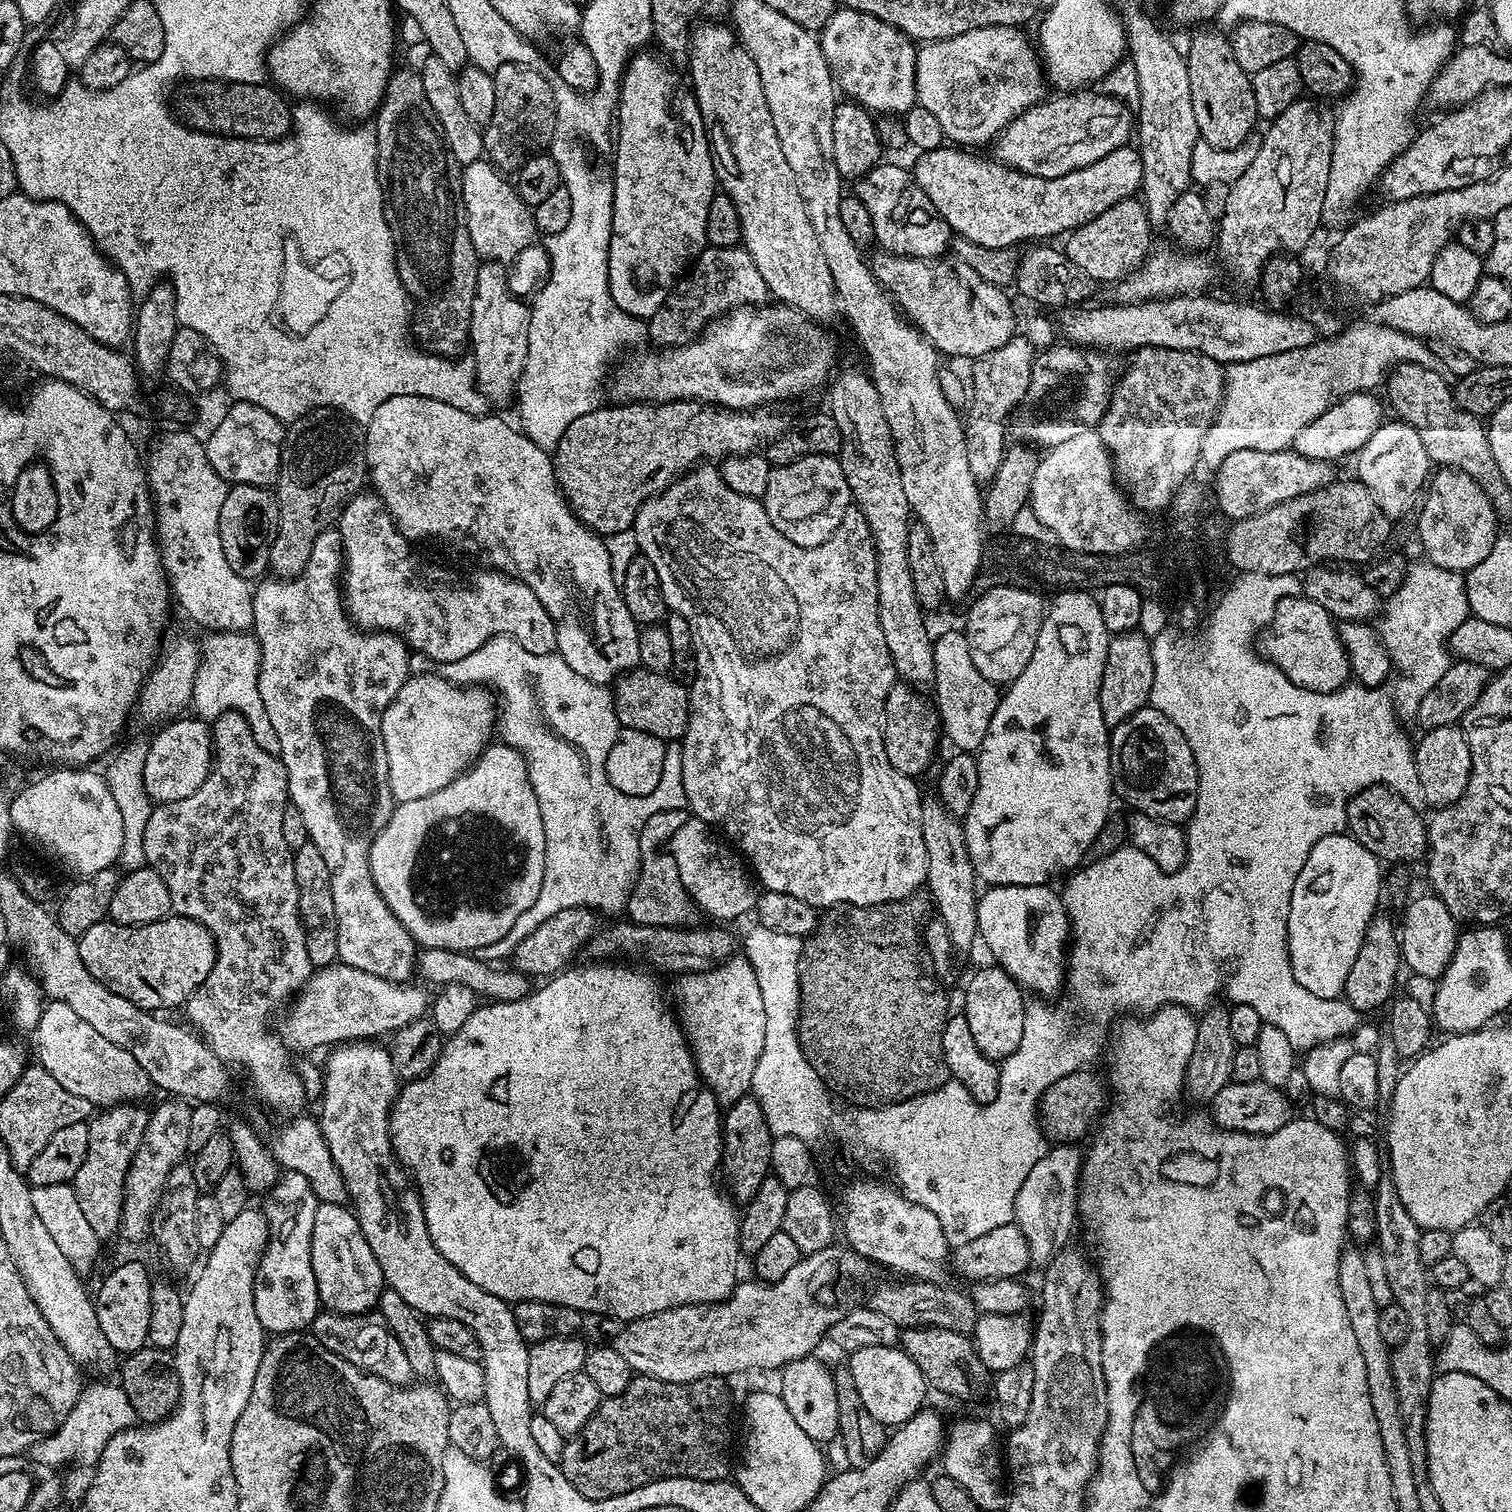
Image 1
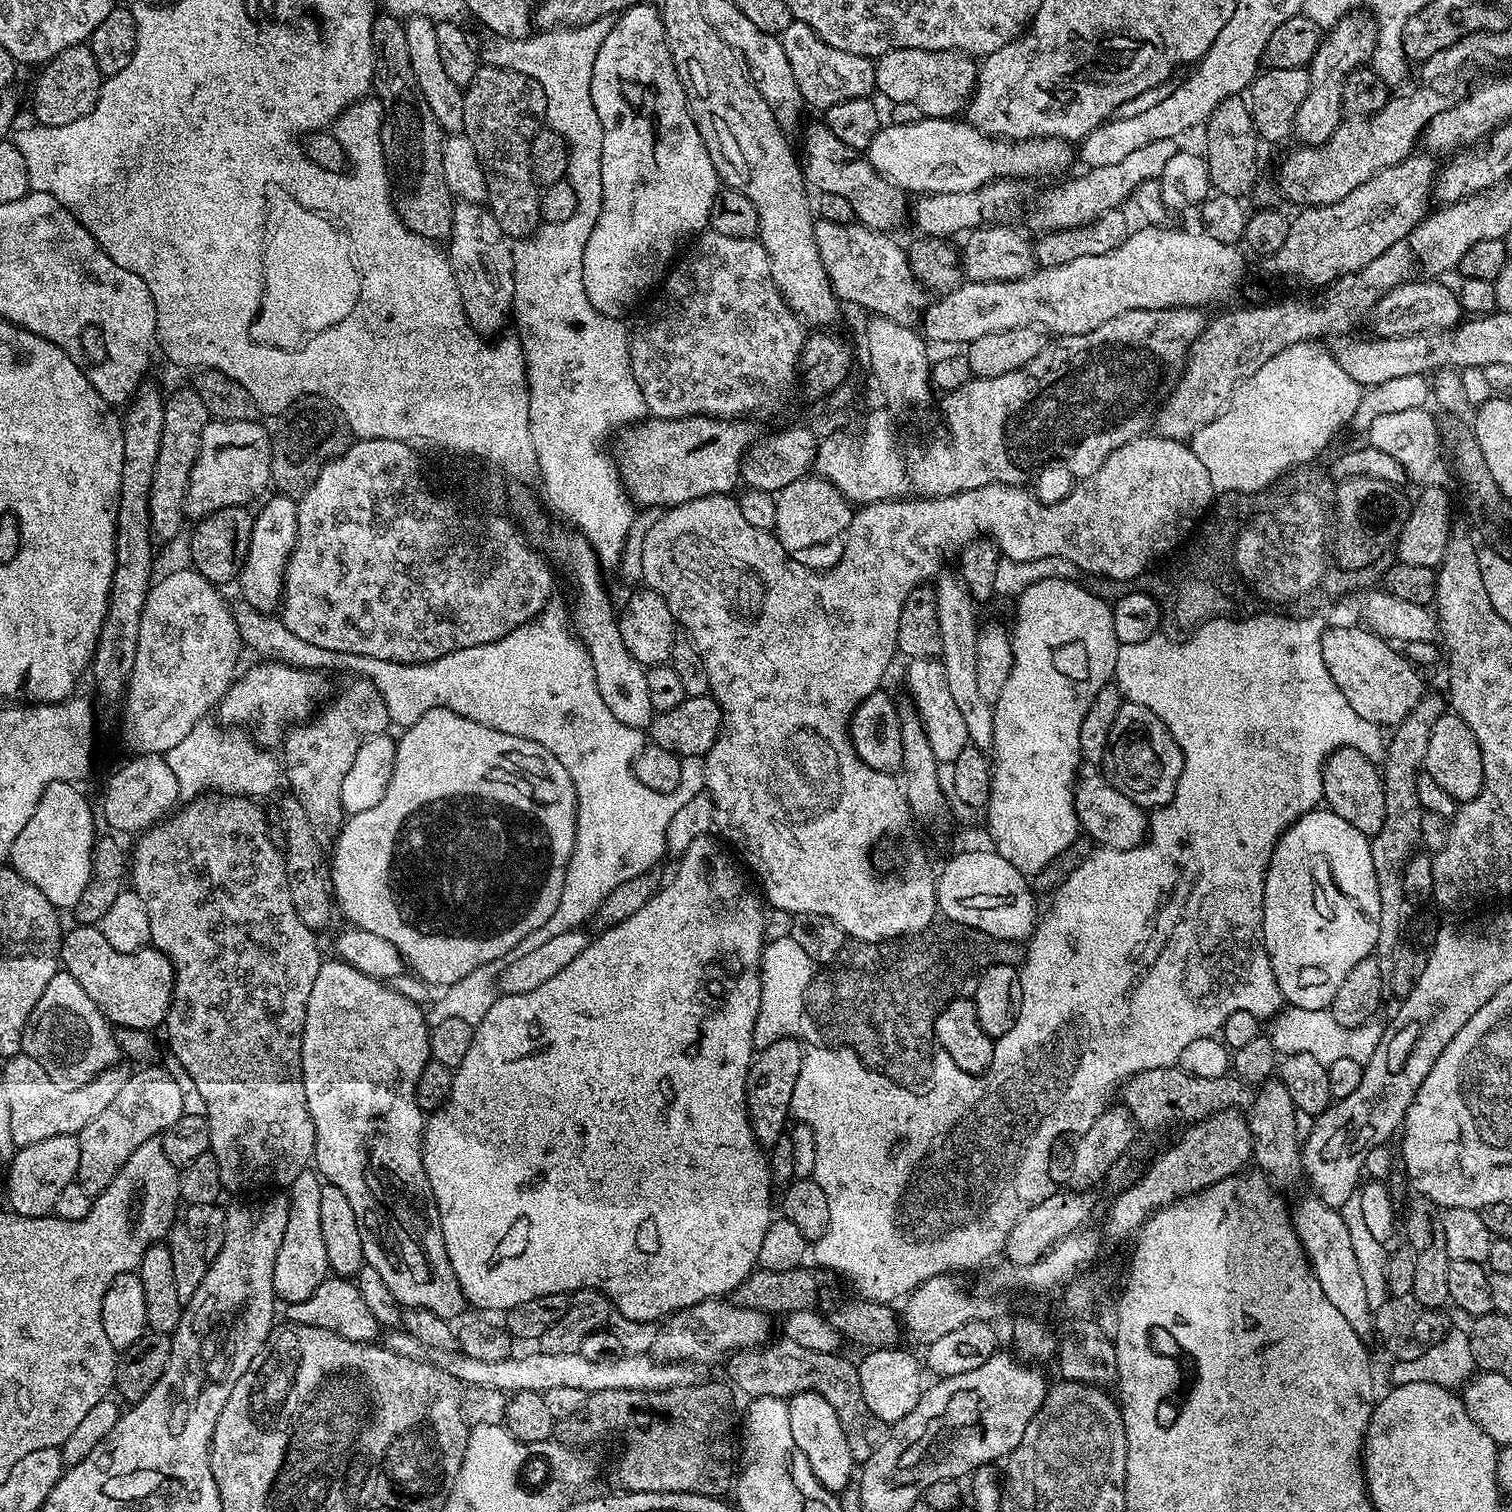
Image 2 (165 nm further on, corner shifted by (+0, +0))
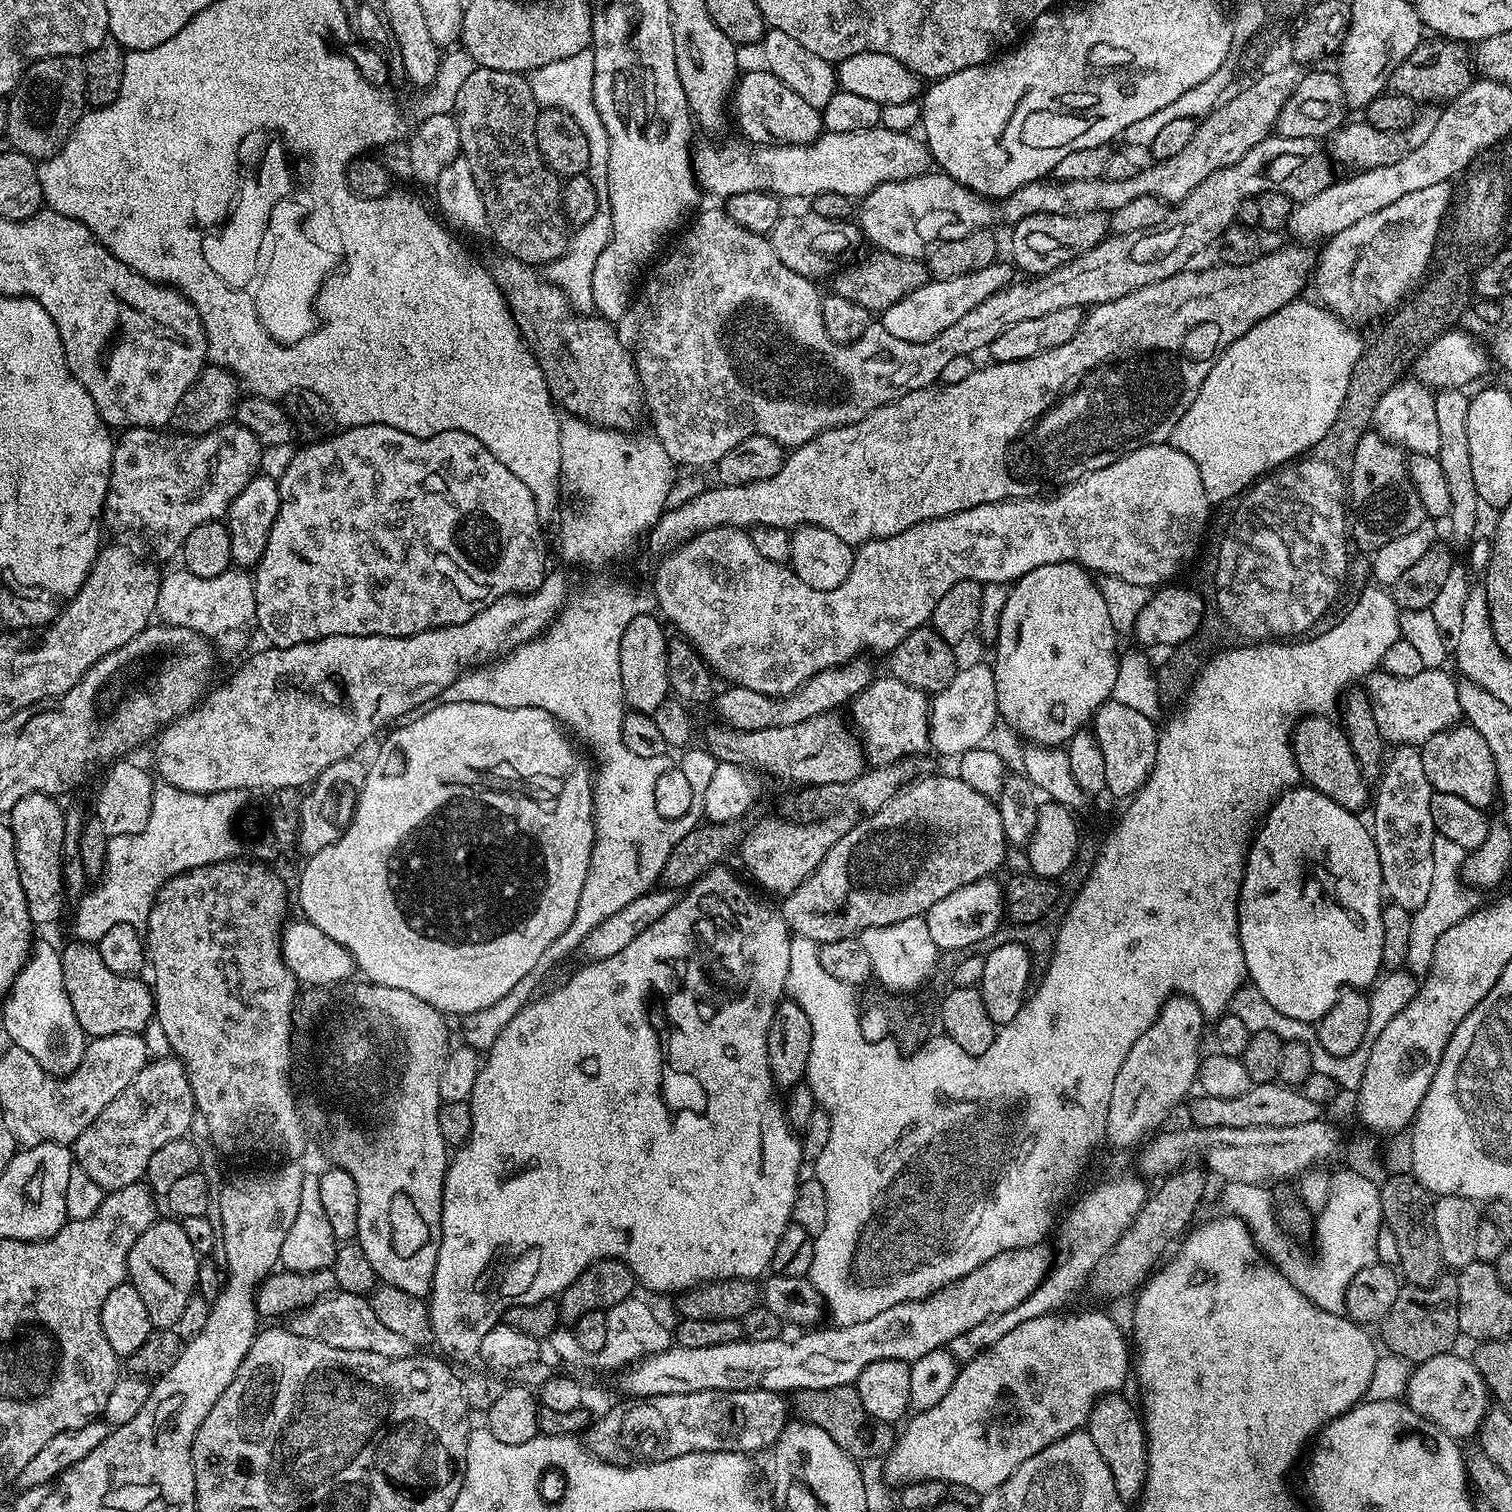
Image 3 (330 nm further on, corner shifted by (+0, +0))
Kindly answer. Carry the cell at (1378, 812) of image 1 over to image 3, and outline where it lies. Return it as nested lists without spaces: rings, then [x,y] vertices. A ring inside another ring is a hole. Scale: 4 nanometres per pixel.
[[[1305,716],[1292,729],[1292,749],[1298,770],[1307,787],[1317,788],[1326,798],[1338,802],[1346,810],[1359,813],[1364,803],[1369,803],[1369,781],[1365,780],[1358,766],[1358,758],[1348,741],[1347,731],[1328,716]]]

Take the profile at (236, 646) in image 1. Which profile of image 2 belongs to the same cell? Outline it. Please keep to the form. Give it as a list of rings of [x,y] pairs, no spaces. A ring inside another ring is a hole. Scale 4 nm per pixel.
[[[200,720],[194,730],[166,754],[170,770],[174,770],[174,778],[180,783],[181,797],[196,798],[209,790],[249,798],[270,795],[282,784],[281,761],[277,757],[275,760],[266,749],[259,748],[246,733],[240,732],[244,730],[229,730],[213,720]]]

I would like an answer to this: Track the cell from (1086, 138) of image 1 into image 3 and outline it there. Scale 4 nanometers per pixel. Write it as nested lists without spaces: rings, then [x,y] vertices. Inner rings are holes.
[[[885,128],[854,130],[853,132],[824,132],[810,144],[777,144],[753,146],[747,142],[740,144],[700,144],[695,145],[692,154],[692,170],[696,174],[697,185],[705,193],[719,198],[747,192],[771,192],[777,197],[805,196],[811,198],[818,194],[846,194],[862,198],[874,186],[882,182],[898,182],[914,178],[929,171],[930,153],[927,144],[919,135],[912,132],[895,132]]]

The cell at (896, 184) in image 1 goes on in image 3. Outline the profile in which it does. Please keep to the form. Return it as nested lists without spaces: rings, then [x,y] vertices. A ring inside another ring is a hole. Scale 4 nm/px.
[[[759,66],[737,79],[730,97],[731,111],[736,111],[736,124],[745,141],[753,146],[777,144],[810,144],[822,135],[822,120],[818,109],[810,106],[799,94],[794,94],[767,67]]]

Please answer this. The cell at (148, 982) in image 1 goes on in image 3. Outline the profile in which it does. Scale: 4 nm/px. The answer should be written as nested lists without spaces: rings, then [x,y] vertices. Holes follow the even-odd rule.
[[[73,939],[72,944],[62,948],[60,961],[62,962],[62,982],[66,986],[66,994],[70,998],[70,1006],[74,1006],[74,1014],[82,1026],[85,1037],[109,1036],[110,1034],[122,1034],[123,1032],[143,1033],[144,1027],[154,1020],[154,992],[147,983],[140,981],[139,975],[123,976],[114,974],[102,962],[102,954],[95,943]]]

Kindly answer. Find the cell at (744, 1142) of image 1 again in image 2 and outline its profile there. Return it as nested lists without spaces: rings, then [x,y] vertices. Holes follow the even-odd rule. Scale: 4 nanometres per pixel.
[[[778,1038],[770,1042],[770,1046],[759,1049],[753,1055],[752,1065],[746,1078],[746,1102],[748,1118],[761,1145],[770,1146],[778,1142],[780,1136],[785,1135],[792,1110],[790,1098],[794,1094],[794,1082],[798,1082],[798,1070],[802,1070],[805,1051],[805,1045],[800,1045],[796,1040]]]

